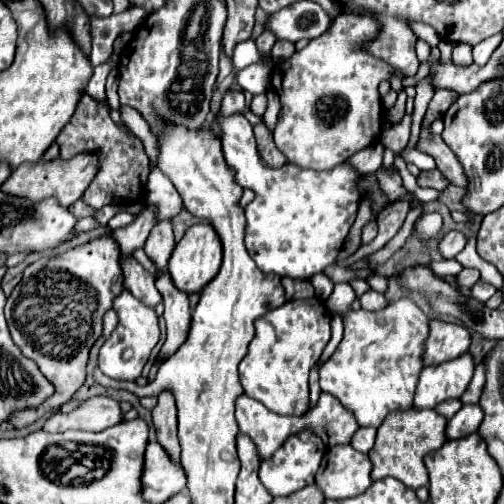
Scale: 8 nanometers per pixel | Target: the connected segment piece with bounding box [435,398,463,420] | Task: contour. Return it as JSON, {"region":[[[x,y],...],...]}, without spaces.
{"region":[[[457,398],[457,400],[445,400],[445,404],[437,404],[435,410],[437,410],[441,416],[445,416],[445,418],[449,420],[461,406],[463,406],[463,402]]]}

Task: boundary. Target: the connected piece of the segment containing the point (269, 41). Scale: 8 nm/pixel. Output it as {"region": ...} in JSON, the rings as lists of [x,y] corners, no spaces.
{"region":[[[265,30],[265,32],[263,32],[255,42],[257,42],[257,48],[259,48],[261,52],[269,54],[269,52],[271,52],[271,48],[273,48],[273,44],[275,44],[275,40],[277,40],[277,38],[275,38],[271,32],[267,32],[267,30]]]}

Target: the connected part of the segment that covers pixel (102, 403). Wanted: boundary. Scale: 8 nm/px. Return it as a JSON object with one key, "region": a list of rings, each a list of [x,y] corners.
{"region":[[[93,396],[69,414],[53,414],[51,418],[47,418],[43,428],[47,432],[65,432],[65,430],[101,432],[119,422],[123,422],[119,402],[109,396]]]}

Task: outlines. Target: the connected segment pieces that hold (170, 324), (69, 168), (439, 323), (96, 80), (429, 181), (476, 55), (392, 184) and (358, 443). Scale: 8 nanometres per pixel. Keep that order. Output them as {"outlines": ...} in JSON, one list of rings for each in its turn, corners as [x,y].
{"outlines":[[[[157,268],[157,290],[163,296],[163,304],[165,304],[165,322],[167,322],[167,340],[161,348],[161,354],[171,356],[187,338],[189,332],[189,324],[191,324],[191,308],[189,308],[189,300],[187,294],[177,290],[169,272]]],[[[77,154],[77,156],[69,158],[69,160],[55,158],[55,160],[39,160],[37,164],[21,164],[5,180],[1,190],[5,194],[11,194],[11,196],[29,198],[33,202],[41,202],[41,200],[53,196],[63,206],[69,206],[69,204],[73,204],[75,200],[79,200],[83,196],[83,192],[87,190],[87,186],[93,180],[93,176],[97,174],[97,164],[99,164],[97,154]]],[[[431,320],[431,332],[425,342],[425,366],[441,364],[453,360],[467,352],[469,348],[469,332],[459,324],[449,324],[443,320]]],[[[101,64],[95,68],[91,80],[89,80],[89,86],[87,86],[87,94],[91,94],[93,98],[97,100],[103,100],[105,98],[105,80],[109,76],[109,70],[111,70],[113,64]]],[[[435,168],[429,172],[421,172],[421,176],[417,178],[417,184],[421,188],[435,188],[435,190],[445,190],[449,186],[449,180],[445,180],[445,176]]],[[[495,34],[495,36],[491,36],[491,38],[487,38],[487,40],[479,42],[479,44],[475,44],[475,46],[473,46],[473,50],[471,50],[473,62],[475,62],[477,66],[487,64],[489,56],[491,56],[491,54],[493,54],[493,50],[501,44],[501,40],[503,40],[503,36],[501,36],[501,34]]],[[[395,164],[389,166],[389,168],[379,168],[375,172],[375,176],[377,176],[377,184],[379,184],[381,192],[387,196],[389,204],[401,200],[407,194],[407,190],[405,190],[405,186],[401,182],[401,174],[399,174]]],[[[359,428],[355,434],[353,434],[353,440],[351,440],[351,446],[359,452],[369,452],[375,444],[375,428]]]]}

